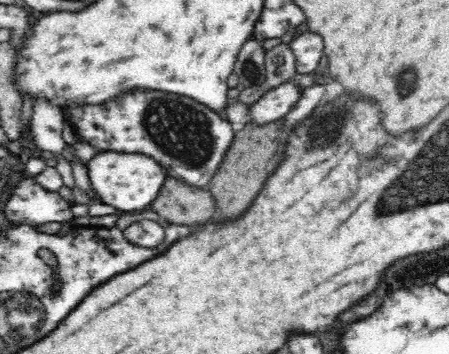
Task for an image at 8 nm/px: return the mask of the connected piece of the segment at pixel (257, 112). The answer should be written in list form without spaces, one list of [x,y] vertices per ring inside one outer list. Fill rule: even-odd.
[[[289,81],[266,91],[249,108],[250,122],[262,126],[262,124],[280,121],[290,112],[292,105],[298,102],[300,94],[302,94],[302,89],[297,88],[294,83]]]

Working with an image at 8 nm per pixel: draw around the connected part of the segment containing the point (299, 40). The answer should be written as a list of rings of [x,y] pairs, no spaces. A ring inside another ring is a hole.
[[[305,32],[294,37],[289,47],[295,56],[295,69],[298,74],[309,74],[322,60],[322,38]]]

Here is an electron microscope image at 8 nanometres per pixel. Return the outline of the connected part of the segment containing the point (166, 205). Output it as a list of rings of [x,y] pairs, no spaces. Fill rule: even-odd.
[[[166,177],[162,190],[152,202],[152,210],[168,222],[208,224],[213,221],[214,201],[206,188]]]

